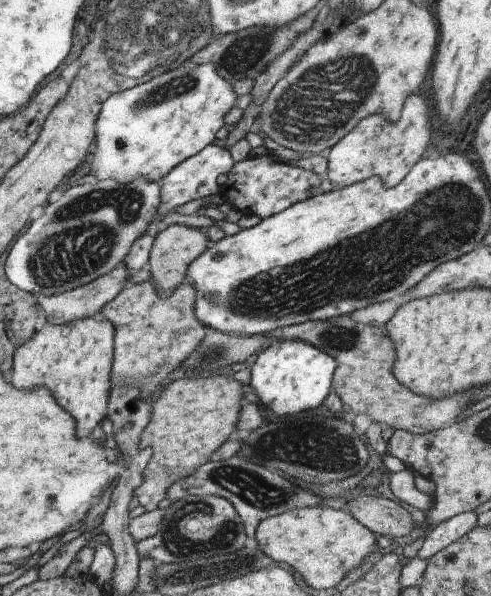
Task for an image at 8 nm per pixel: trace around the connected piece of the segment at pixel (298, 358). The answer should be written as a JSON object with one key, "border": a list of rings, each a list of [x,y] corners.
{"border":[[[277,340],[257,353],[249,369],[249,385],[258,401],[276,417],[294,415],[322,405],[332,385],[333,357],[298,340]]]}

